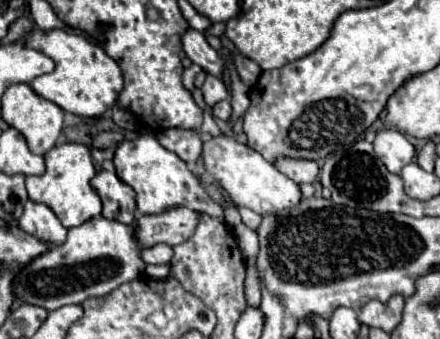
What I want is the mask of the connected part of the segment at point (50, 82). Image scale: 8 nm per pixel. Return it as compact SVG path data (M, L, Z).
M36 29L26 39L26 45L46 53L56 63L52 73L40 75L30 83L40 97L56 103L60 109L68 113L90 117L90 119L102 117L106 111L110 111L116 105L118 93L122 91L124 85L122 71L118 69L118 63L112 57L106 57L106 53L102 53L100 45L92 45L84 37L70 35L60 29L52 29L46 33Z

